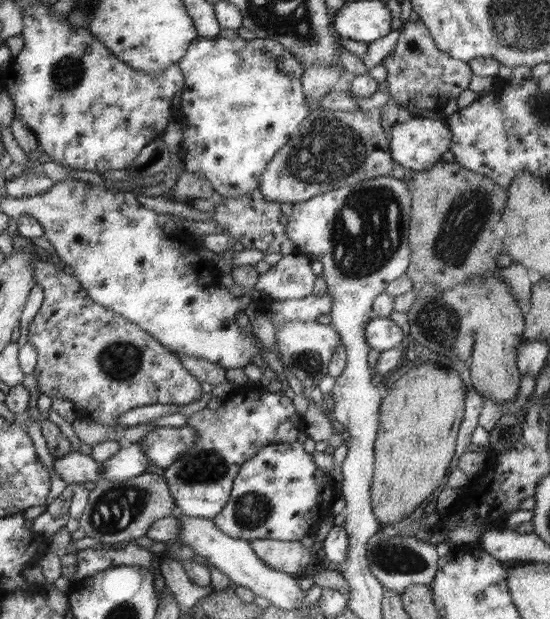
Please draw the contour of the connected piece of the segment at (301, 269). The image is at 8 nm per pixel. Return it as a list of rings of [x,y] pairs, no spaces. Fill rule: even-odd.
[[[292,253],[282,256],[282,259],[274,266],[272,266],[264,274],[260,274],[258,281],[251,287],[246,288],[248,295],[253,291],[264,291],[270,295],[272,300],[285,299],[302,299],[308,297],[313,293],[313,287],[317,280],[317,275],[312,272],[311,259],[308,256],[300,253]]]

